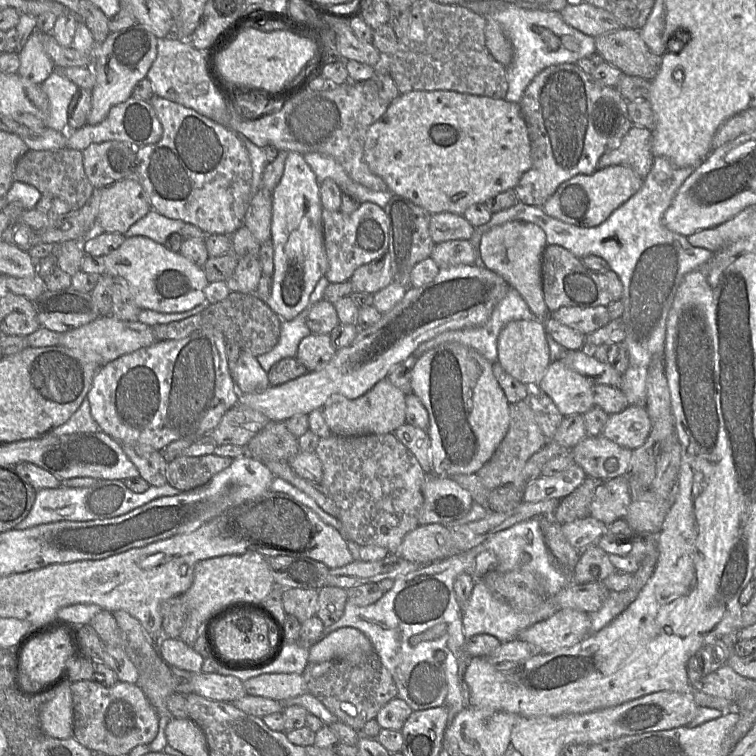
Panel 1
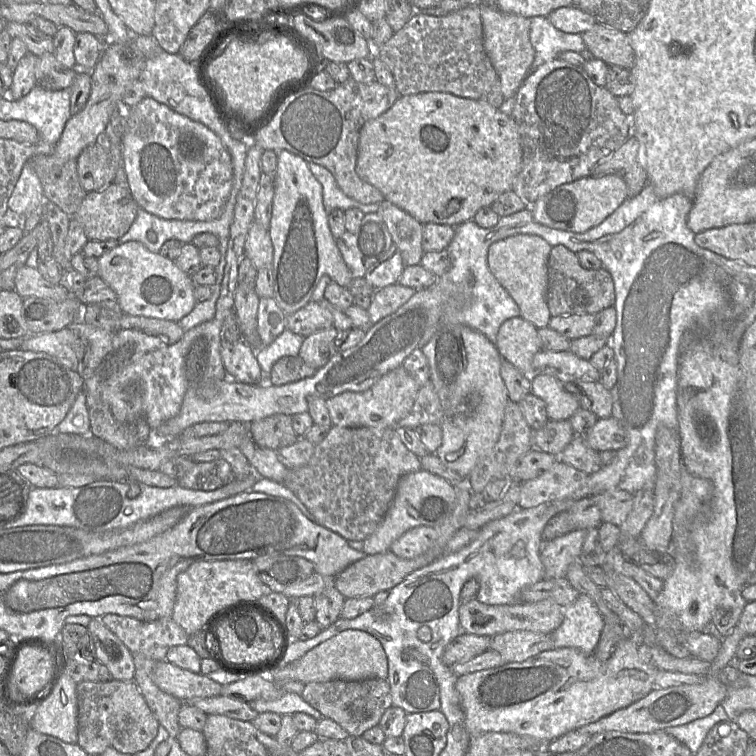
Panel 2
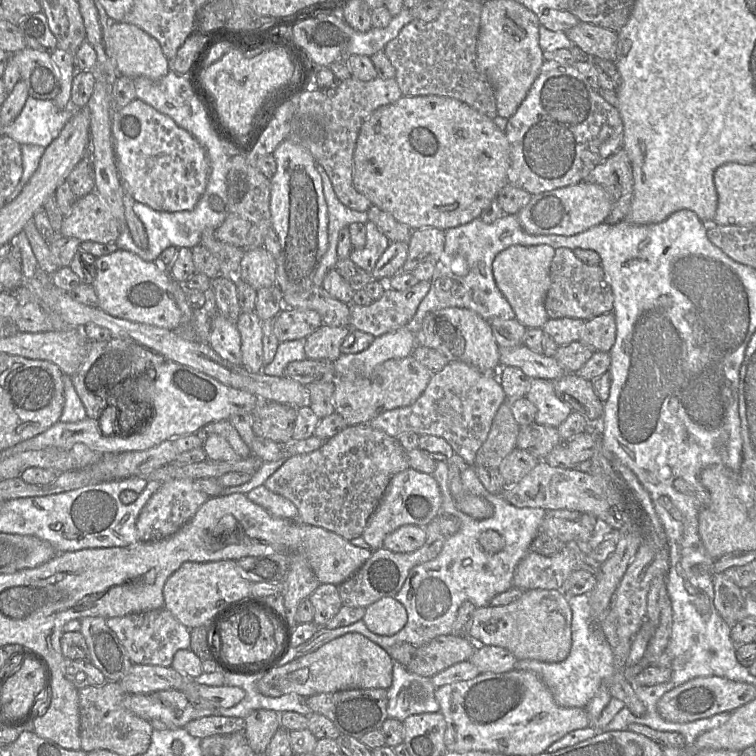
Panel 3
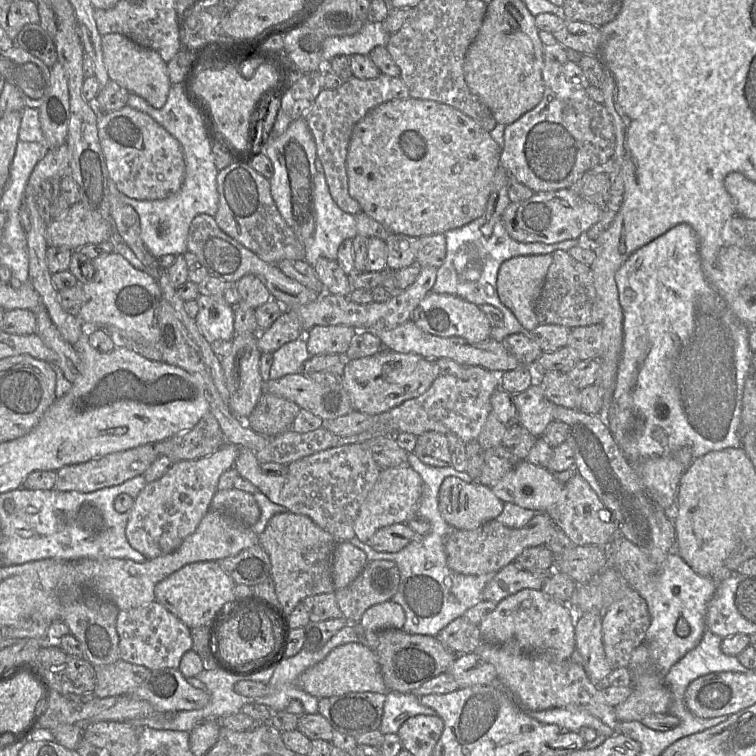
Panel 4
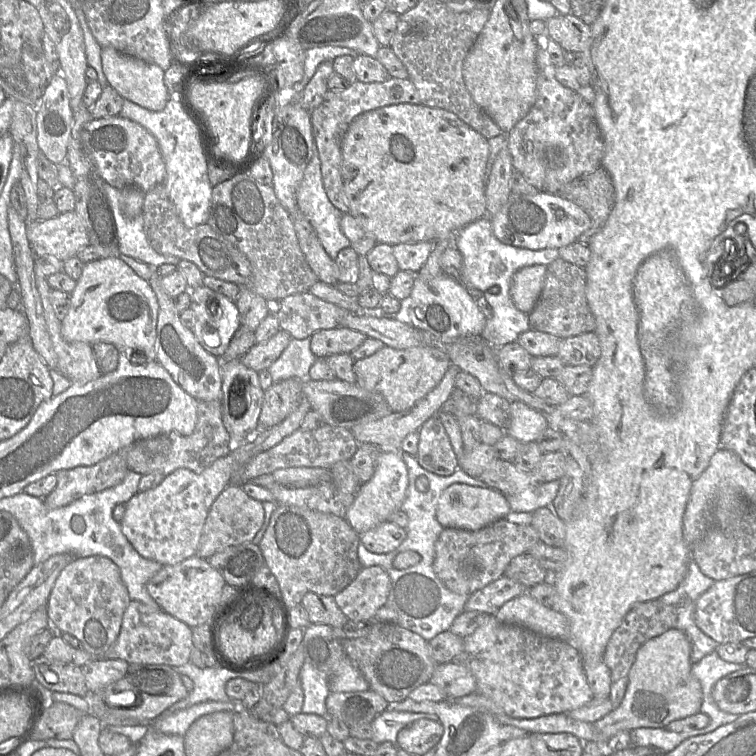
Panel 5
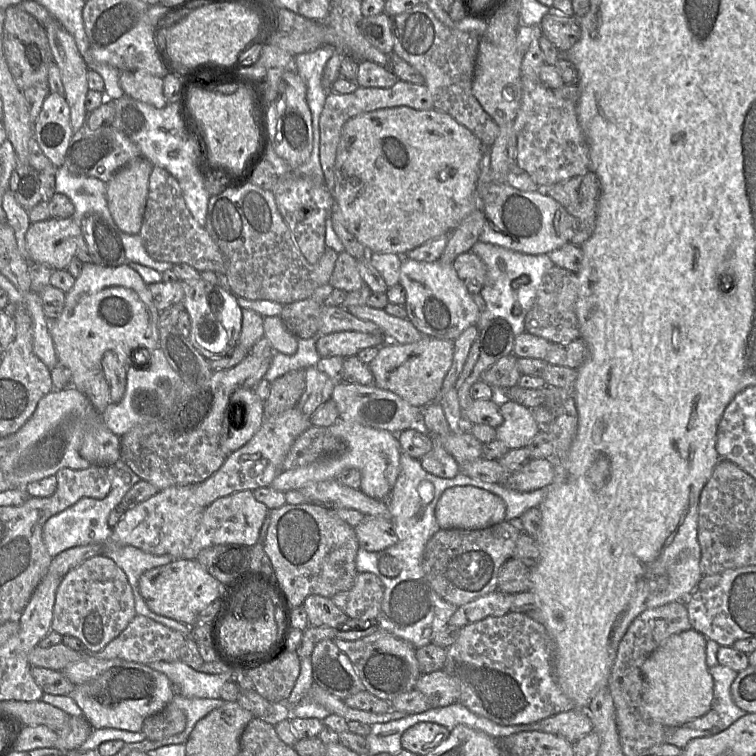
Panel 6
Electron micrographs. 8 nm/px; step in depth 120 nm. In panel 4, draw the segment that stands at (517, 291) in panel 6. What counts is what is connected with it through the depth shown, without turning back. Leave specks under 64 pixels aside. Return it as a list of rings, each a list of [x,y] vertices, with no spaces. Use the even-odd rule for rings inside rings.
[[[484,215],[460,228],[449,230],[444,235],[447,243],[446,258],[437,268],[436,281],[431,292],[452,294],[478,306],[489,304],[498,308],[503,314],[504,323],[501,327],[492,327],[490,338],[499,342],[503,342],[511,334],[524,331],[513,312],[499,299],[497,276],[501,264],[517,256],[553,254],[557,250],[569,251],[575,246],[593,247],[593,243],[583,236],[555,244],[518,242],[509,236],[501,218],[487,219]]]

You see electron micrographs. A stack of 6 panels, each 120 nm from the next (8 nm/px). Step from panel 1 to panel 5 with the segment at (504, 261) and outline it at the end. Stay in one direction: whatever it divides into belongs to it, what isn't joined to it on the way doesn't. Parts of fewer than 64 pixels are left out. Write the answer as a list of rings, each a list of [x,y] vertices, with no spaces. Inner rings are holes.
[[[532,265],[518,270],[512,279],[511,299],[518,310],[529,314],[542,291],[547,266]]]

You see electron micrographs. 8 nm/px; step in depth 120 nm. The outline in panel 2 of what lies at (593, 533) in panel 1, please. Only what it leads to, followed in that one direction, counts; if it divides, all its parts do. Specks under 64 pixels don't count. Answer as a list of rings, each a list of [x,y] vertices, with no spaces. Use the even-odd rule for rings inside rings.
[[[588,530],[572,531],[544,542],[540,549],[540,559],[545,568],[544,579],[565,578],[568,568],[577,561]]]

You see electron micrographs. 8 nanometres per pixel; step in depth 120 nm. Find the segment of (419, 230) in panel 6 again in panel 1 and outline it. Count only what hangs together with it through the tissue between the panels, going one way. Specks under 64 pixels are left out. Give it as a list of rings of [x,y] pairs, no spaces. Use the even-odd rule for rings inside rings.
[[[411,91],[399,95],[388,106],[386,112],[372,124],[365,138],[364,160],[370,171],[379,176],[388,186],[393,195],[402,196],[415,205],[427,210],[432,215],[442,212],[450,212],[463,215],[473,204],[485,204],[490,198],[514,189],[522,175],[532,166],[531,144],[526,122],[522,116],[519,103],[509,102],[504,99],[492,99],[484,96],[476,96],[452,91]]]

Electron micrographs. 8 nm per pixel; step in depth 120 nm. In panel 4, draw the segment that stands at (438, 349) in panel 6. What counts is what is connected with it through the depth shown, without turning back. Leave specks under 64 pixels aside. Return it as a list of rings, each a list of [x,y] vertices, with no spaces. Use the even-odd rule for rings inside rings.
[[[382,348],[374,355],[347,360],[339,383],[349,394],[354,410],[369,415],[386,412],[425,393],[440,375],[436,359]]]

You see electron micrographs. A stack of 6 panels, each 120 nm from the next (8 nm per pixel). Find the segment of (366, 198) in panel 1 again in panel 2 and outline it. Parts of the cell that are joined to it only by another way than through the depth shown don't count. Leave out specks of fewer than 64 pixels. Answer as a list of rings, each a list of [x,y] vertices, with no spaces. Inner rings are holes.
[[[309,163],[308,165],[312,174],[322,186],[323,203],[327,216],[334,209],[346,211],[350,208],[358,208],[364,215],[378,211],[380,204],[362,204],[346,196],[339,188],[331,172],[325,167],[315,163]]]

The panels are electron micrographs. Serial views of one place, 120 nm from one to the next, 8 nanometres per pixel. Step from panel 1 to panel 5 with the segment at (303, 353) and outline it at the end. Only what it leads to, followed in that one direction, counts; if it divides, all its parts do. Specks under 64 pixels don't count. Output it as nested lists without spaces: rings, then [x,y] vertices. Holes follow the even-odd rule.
[[[338,326],[315,332],[311,337],[311,351],[317,358],[334,354],[351,354],[368,336],[362,332]]]

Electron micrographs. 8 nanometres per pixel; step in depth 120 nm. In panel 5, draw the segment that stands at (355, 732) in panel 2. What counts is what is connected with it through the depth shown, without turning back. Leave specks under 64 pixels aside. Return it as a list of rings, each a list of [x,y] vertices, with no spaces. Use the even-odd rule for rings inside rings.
[[[371,689],[330,693],[326,699],[327,714],[337,717],[349,728],[372,723],[388,705],[389,703],[381,695]]]

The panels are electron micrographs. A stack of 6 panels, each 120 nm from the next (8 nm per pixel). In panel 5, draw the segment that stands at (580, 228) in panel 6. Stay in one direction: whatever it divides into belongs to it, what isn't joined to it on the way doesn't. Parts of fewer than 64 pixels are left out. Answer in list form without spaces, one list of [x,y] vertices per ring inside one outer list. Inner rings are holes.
[[[600,166],[582,175],[557,193],[581,207],[590,217],[590,227],[577,239],[588,245],[591,238],[605,225],[615,204],[615,188],[609,173]]]

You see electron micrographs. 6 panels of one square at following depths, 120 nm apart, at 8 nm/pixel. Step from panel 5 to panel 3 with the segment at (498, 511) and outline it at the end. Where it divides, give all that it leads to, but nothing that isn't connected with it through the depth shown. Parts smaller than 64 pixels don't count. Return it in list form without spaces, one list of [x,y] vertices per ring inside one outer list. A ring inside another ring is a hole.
[[[452,460],[448,463],[448,487],[458,510],[475,519],[487,519],[494,513],[493,505],[484,497],[475,495],[464,488],[461,480],[461,469]]]

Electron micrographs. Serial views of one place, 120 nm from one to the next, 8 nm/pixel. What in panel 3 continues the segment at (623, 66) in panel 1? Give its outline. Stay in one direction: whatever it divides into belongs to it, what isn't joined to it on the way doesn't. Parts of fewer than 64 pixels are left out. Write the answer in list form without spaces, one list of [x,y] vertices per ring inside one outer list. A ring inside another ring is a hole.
[[[579,22],[565,33],[574,45],[587,54],[615,61],[618,32],[591,23]]]

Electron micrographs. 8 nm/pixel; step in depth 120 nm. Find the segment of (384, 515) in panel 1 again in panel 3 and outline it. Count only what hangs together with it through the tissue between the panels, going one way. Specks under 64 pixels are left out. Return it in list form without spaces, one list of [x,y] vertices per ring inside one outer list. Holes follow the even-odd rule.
[[[366,423],[347,426],[326,440],[319,449],[287,458],[263,485],[289,499],[298,509],[299,521],[322,527],[350,541],[362,537],[365,526],[380,504],[392,477],[408,468],[406,450],[398,439]]]

